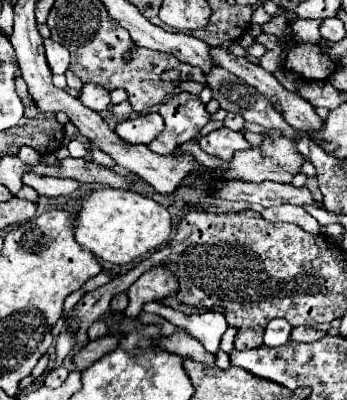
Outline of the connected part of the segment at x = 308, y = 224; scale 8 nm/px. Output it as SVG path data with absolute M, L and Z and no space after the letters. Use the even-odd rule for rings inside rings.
M293 204L271 206L271 208L265 208L261 212L261 216L267 222L291 222L291 224L297 224L299 228L303 228L309 234L317 234L319 232L317 220L313 216L309 216L301 206L293 206Z

